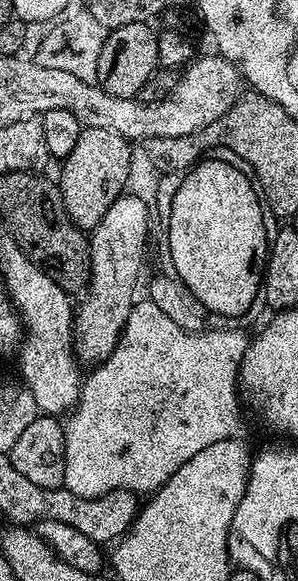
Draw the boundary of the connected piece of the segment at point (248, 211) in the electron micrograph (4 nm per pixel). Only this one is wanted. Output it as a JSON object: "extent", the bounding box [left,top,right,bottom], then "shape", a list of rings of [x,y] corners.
{"extent":[167,160,269,316],"shape":[[[206,160],[196,163],[184,175],[188,176],[180,182],[171,200],[171,213],[167,216],[167,248],[171,251],[174,275],[197,294],[200,302],[207,306],[208,313],[243,316],[261,296],[263,269],[269,255],[269,232],[267,236],[267,224],[263,221],[265,204],[252,177],[242,167],[226,164],[223,160]]]}

